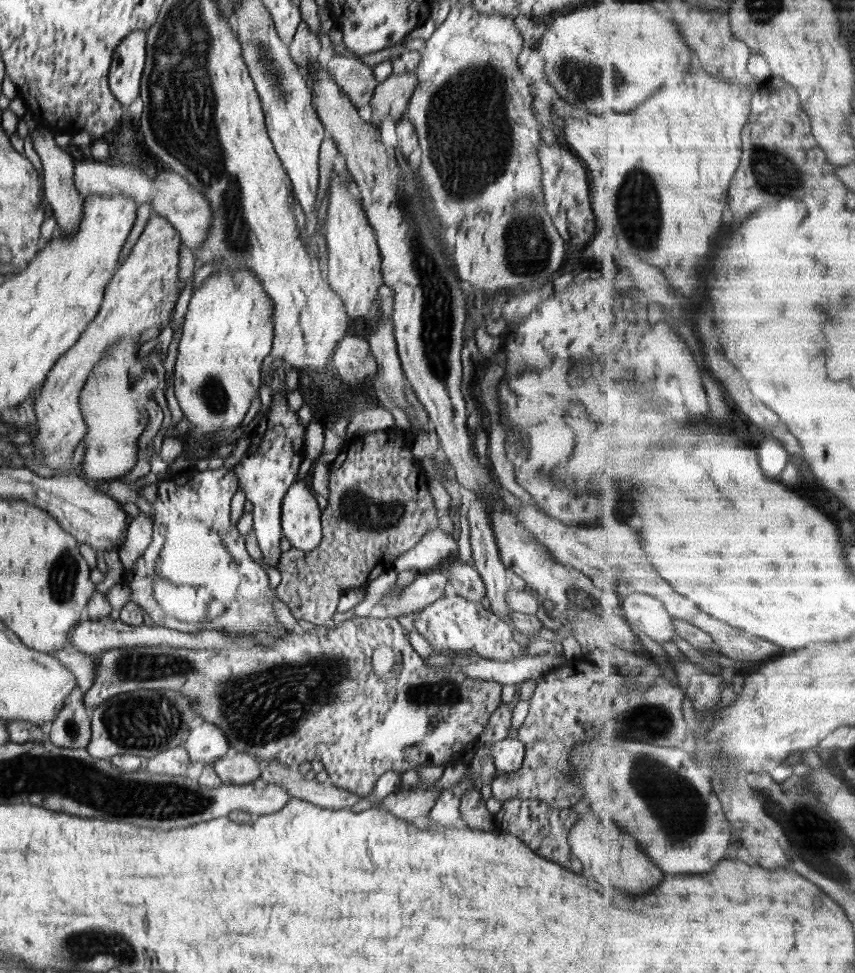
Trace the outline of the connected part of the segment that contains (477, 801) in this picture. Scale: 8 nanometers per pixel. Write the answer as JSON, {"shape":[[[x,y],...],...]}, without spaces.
{"shape":[[[468,789],[461,798],[459,806],[465,826],[482,831],[497,830],[494,825],[493,814],[486,809],[486,799],[482,797],[480,791]]]}

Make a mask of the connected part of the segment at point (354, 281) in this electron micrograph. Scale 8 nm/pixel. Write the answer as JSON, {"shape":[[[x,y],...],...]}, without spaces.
{"shape":[[[332,174],[330,194],[328,194],[328,209],[326,210],[325,226],[327,248],[327,276],[326,280],[333,292],[342,300],[345,312],[352,319],[370,314],[374,298],[378,296],[378,287],[383,284],[381,273],[381,254],[370,227],[363,206],[352,198],[348,191],[346,176]]]}

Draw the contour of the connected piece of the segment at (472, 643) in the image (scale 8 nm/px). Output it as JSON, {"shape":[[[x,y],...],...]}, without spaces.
{"shape":[[[453,592],[447,593],[440,600],[425,606],[411,616],[415,629],[422,634],[435,653],[465,652],[488,661],[512,661],[516,657],[531,653],[529,648],[523,647],[514,640],[513,628],[508,622],[498,618],[492,610],[482,607],[480,603],[469,601]]]}

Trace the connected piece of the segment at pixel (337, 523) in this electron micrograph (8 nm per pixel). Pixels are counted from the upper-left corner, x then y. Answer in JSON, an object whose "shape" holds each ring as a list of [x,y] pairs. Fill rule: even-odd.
{"shape":[[[396,427],[370,436],[365,433],[345,444],[329,465],[329,497],[321,516],[321,543],[310,552],[296,548],[281,551],[277,564],[282,579],[275,593],[297,620],[334,627],[332,616],[346,590],[364,587],[393,569],[398,556],[414,548],[424,534],[440,524],[430,486],[420,472],[423,467],[418,466],[421,461],[412,466],[412,458],[394,456],[405,433]]]}

